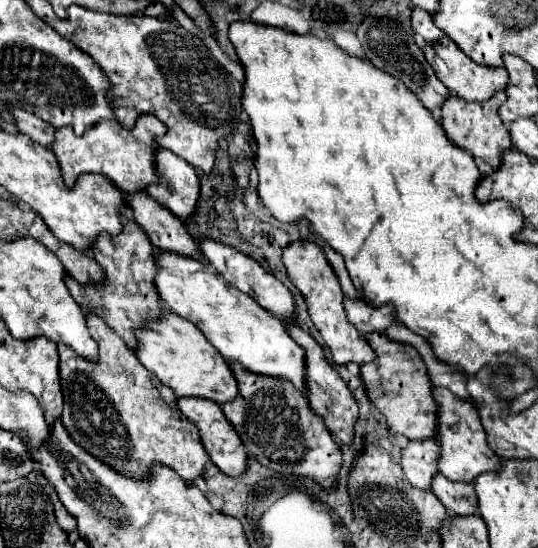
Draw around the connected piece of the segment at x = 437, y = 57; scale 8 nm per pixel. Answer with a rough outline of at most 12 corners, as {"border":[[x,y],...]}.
{"border":[[450,37],[424,45],[436,77],[466,101],[506,87],[504,67],[470,61]]}

